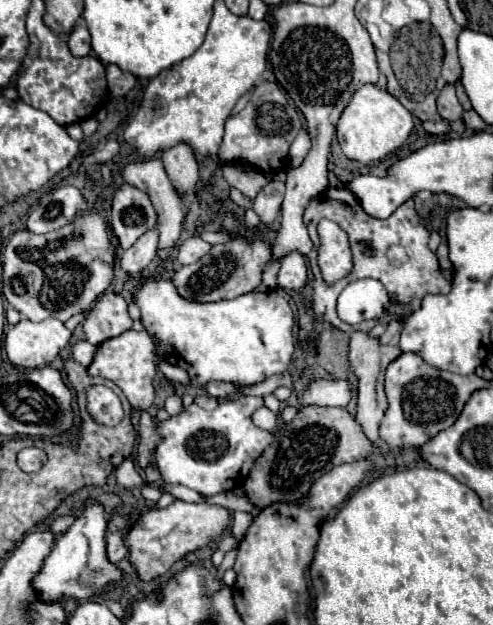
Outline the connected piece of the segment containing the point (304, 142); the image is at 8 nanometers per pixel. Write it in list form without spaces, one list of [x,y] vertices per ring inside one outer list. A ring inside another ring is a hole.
[[[301,131],[297,135],[297,139],[293,141],[291,149],[289,149],[289,165],[291,167],[299,167],[307,155],[307,149],[311,147],[311,139],[307,135],[307,131]]]

